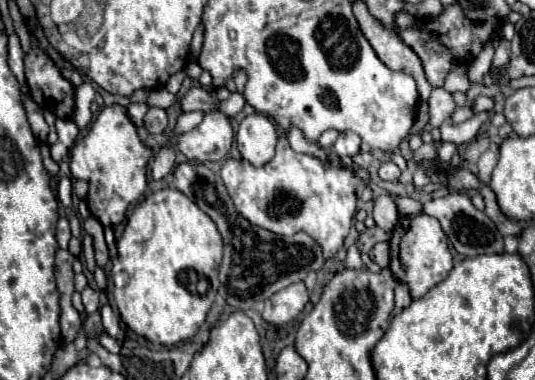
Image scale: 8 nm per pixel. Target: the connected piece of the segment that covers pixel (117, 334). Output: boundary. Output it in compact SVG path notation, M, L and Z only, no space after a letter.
M106 304L106 306L102 306L100 312L102 312L102 324L104 324L104 330L106 330L114 340L124 342L124 340L126 340L126 332L120 328L120 320L114 316L112 308Z

